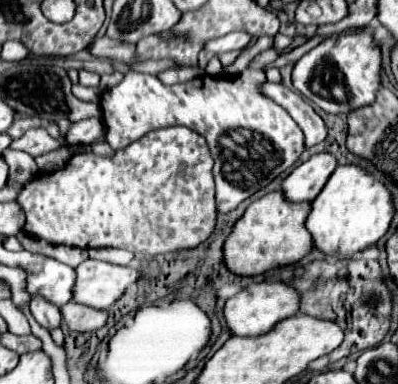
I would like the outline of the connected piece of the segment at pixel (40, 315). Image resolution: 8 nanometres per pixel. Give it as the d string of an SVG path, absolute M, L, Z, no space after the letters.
M33 297L31 299L31 313L35 317L35 321L45 327L47 331L55 329L61 325L61 313L59 313L59 307L51 305L49 301L45 301L43 297Z

